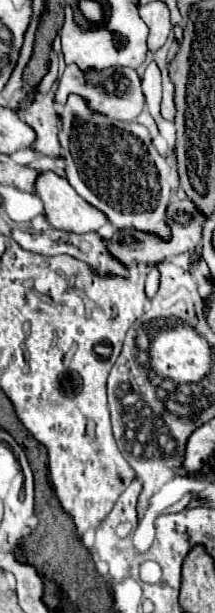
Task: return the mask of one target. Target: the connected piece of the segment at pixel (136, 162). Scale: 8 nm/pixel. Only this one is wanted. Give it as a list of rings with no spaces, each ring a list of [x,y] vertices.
[[[70,95],[60,113],[60,145],[70,185],[90,205],[100,209],[120,229],[134,227],[170,239],[166,207],[170,201],[170,165],[152,145],[144,125],[114,121],[88,109],[86,101]]]

